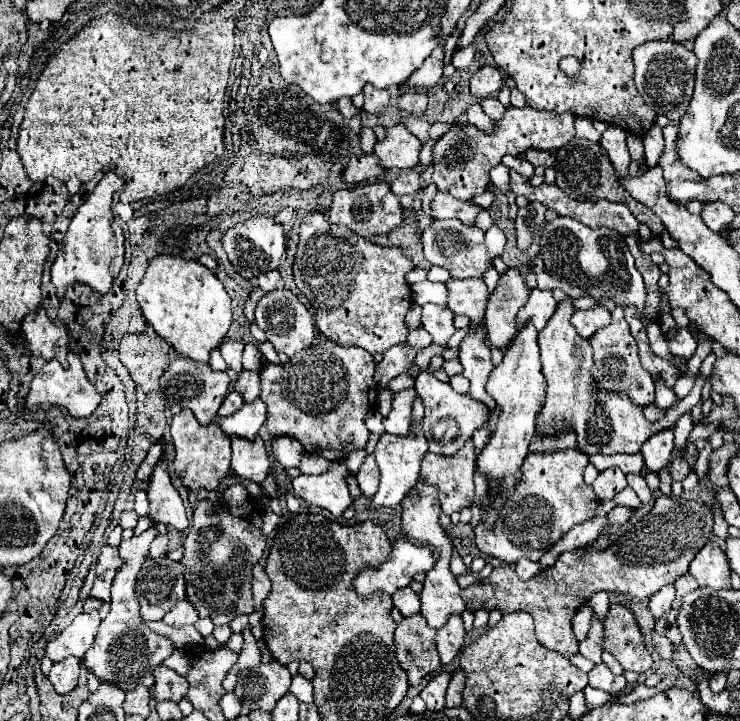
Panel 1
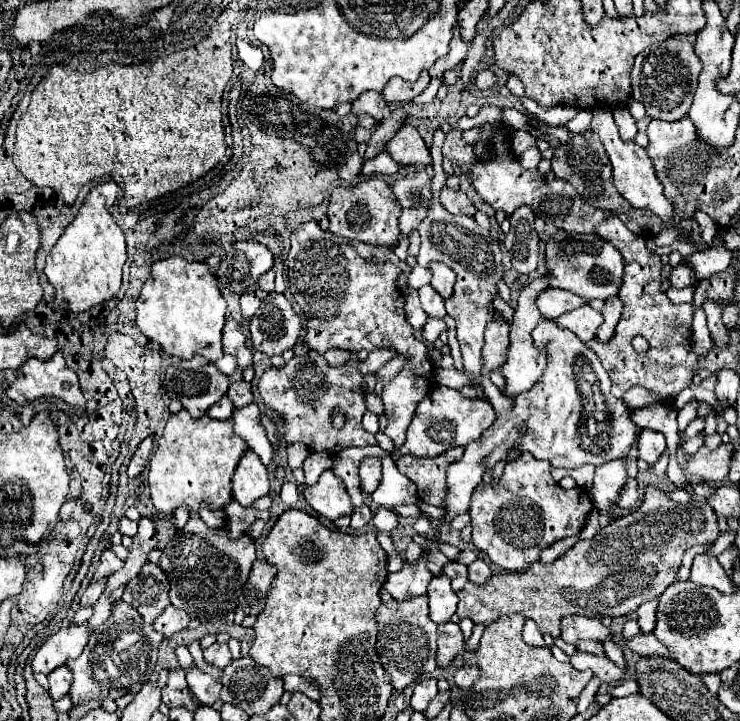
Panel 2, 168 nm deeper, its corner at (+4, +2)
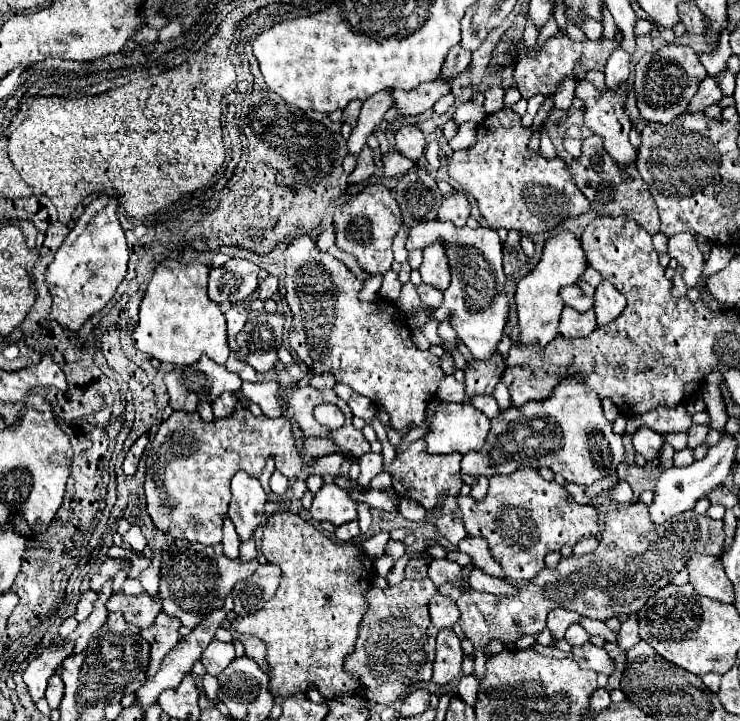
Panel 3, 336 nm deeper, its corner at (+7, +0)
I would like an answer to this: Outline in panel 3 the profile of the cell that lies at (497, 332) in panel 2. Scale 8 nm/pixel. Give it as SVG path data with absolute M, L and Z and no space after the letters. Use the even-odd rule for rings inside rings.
M495 353L489 361L471 361L465 369L465 401L477 395L491 395L495 385L501 381L505 363Z

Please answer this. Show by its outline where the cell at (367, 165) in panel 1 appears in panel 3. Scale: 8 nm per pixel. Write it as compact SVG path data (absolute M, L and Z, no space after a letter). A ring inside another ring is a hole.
M391 151L383 155L383 177L395 177L395 175L405 175L409 169L413 169L415 163L411 159L405 159L399 151Z

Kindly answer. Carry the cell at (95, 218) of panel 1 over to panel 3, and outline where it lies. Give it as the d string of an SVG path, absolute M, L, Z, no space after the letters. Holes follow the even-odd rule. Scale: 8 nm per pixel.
M101 195L77 219L45 273L53 297L49 317L65 329L79 331L93 313L101 311L113 299L115 289L127 275L127 261L129 249L117 221L117 199Z

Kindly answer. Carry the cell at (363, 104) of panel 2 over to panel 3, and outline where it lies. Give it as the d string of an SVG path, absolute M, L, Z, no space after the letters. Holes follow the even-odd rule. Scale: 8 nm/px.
M351 101L345 109L343 109L343 123L349 123L351 127L357 125L357 115L361 111L361 101Z

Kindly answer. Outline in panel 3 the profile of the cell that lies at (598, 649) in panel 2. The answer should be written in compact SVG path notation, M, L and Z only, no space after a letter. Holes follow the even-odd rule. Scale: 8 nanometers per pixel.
M571 625L569 629L567 629L567 635L565 635L565 639L573 645L573 647L579 647L579 645L583 645L585 641L589 641L589 633L581 627L581 625Z

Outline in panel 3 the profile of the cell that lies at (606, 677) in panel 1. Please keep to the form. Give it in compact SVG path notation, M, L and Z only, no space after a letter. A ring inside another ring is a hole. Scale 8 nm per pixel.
M583 643L581 647L573 649L573 659L581 669L593 669L597 673L611 675L615 665L603 647L595 647L593 643Z

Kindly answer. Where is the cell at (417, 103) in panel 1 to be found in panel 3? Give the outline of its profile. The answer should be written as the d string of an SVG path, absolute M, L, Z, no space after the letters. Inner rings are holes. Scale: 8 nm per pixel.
M365 147L359 157L357 157L357 167L355 171L347 177L347 185L361 185L365 181L369 181L375 175L375 165L373 165L373 151L369 147Z

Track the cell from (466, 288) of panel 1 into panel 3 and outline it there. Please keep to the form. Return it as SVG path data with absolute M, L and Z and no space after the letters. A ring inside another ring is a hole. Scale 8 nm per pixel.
M435 241L433 245L423 249L423 263L419 273L423 277L423 283L431 283L435 287L449 287L451 271L441 241Z

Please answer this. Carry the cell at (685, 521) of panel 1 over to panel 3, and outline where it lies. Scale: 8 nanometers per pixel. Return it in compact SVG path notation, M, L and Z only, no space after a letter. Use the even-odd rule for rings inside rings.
M633 503L625 509L609 511L605 517L605 531L601 533L599 547L593 553L565 557L555 569L545 567L537 579L531 579L531 583L521 587L515 595L493 597L477 591L461 593L457 599L457 607L461 611L459 625L475 645L473 674L479 681L485 675L486 658L483 651L489 641L515 643L523 635L541 633L545 623L539 623L539 617L543 619L551 609L557 607L571 609L579 615L599 621L633 615L653 593L671 583L673 575L681 571L687 553L719 557L723 551L723 521L697 515L695 511L675 515L673 521L667 521L665 525L655 525L649 519L647 505Z

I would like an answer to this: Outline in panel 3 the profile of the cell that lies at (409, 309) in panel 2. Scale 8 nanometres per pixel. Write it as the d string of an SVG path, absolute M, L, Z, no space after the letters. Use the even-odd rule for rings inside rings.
M431 221L423 225L409 227L409 235L405 241L407 251L413 249L425 249L435 239L445 239L447 251L449 251L449 265L451 265L451 291L445 291L443 303L433 311L413 311L409 317L413 319L413 329L425 323L425 319L437 319L437 321L449 321L453 329L457 331L459 339L467 345L467 349L473 353L475 359L491 359L495 353L503 329L509 319L509 301L505 293L505 273L503 273L503 253L501 253L501 241L497 231L489 227L455 227L453 223L441 223Z

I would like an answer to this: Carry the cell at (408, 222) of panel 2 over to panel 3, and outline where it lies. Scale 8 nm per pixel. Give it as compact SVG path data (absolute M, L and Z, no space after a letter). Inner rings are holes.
M401 227L399 229L399 233L397 233L397 237L395 237L395 241L393 241L393 253L395 253L395 259L399 261L399 263L407 263L407 249L405 249L405 235L407 233L407 229L405 227Z

